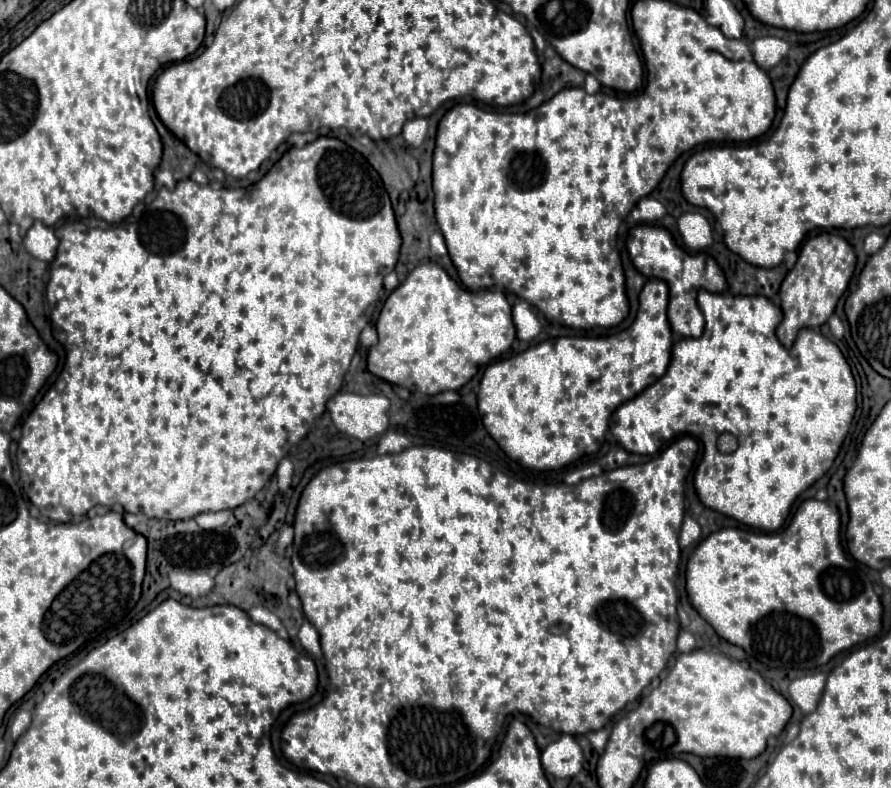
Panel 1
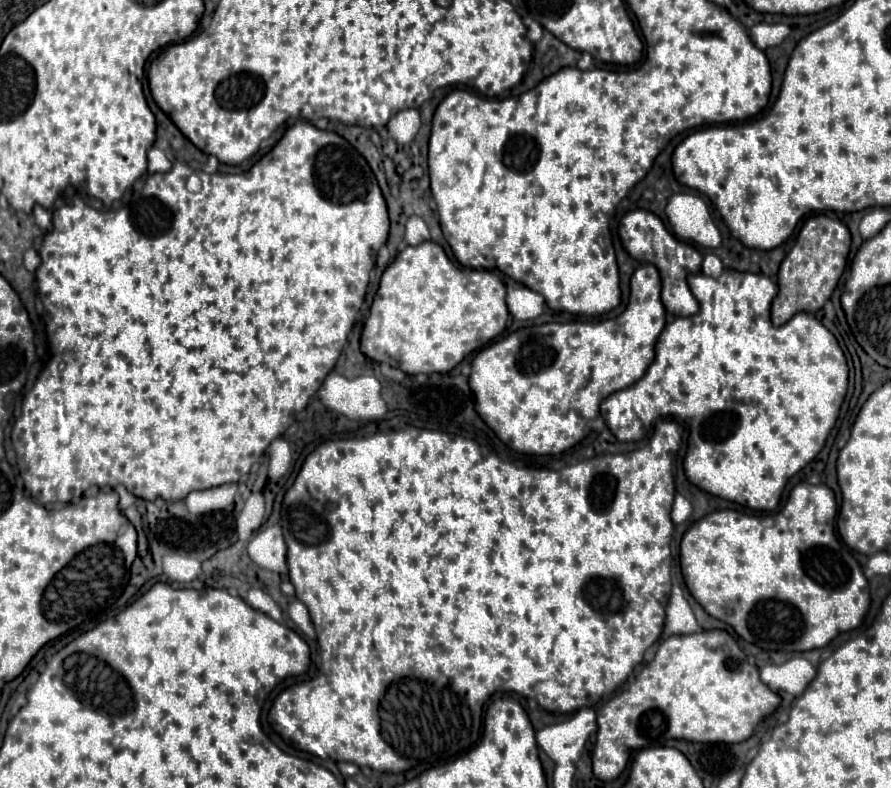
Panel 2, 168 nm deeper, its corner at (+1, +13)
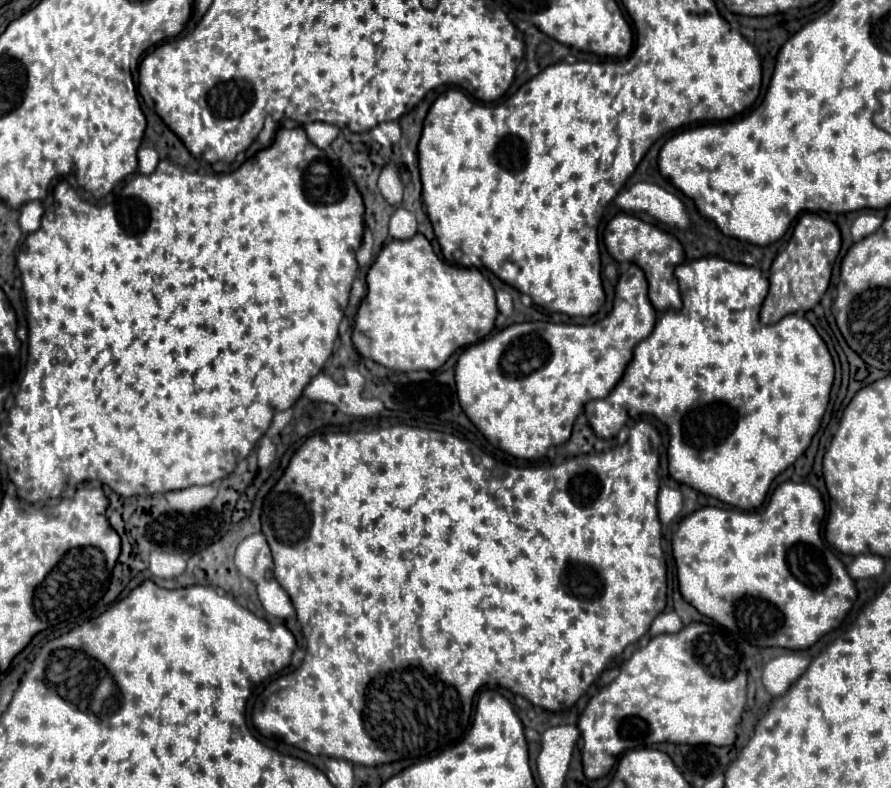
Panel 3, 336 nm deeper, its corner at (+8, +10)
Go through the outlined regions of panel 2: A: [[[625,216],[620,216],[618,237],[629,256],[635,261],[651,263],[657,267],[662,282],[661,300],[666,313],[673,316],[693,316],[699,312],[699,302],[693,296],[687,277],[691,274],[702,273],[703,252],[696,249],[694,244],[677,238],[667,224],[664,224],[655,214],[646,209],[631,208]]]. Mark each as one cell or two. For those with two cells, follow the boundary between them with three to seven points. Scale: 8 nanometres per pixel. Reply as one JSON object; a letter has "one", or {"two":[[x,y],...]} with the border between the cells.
{"A":"one"}

